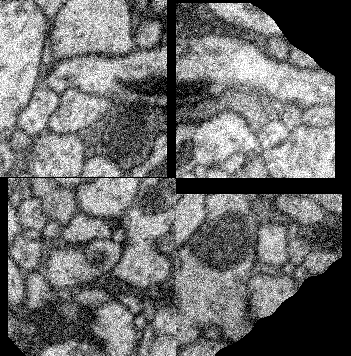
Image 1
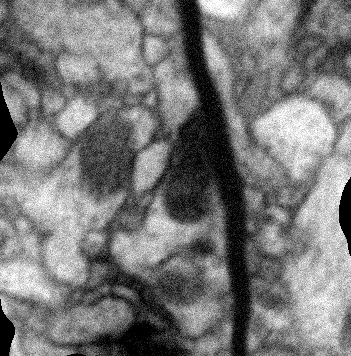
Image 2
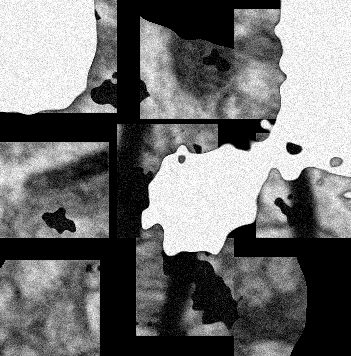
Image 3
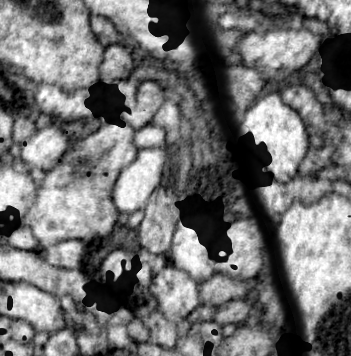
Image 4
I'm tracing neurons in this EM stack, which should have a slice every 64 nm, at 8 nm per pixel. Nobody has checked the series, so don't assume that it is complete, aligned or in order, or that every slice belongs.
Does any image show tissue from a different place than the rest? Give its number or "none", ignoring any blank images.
none

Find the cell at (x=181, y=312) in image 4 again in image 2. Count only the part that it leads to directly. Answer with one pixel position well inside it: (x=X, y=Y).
(x=217, y=274)

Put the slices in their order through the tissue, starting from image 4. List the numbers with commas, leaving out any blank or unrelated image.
4, 3, 1, 2

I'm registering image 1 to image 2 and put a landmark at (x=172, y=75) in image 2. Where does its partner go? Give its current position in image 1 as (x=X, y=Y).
(x=239, y=134)

